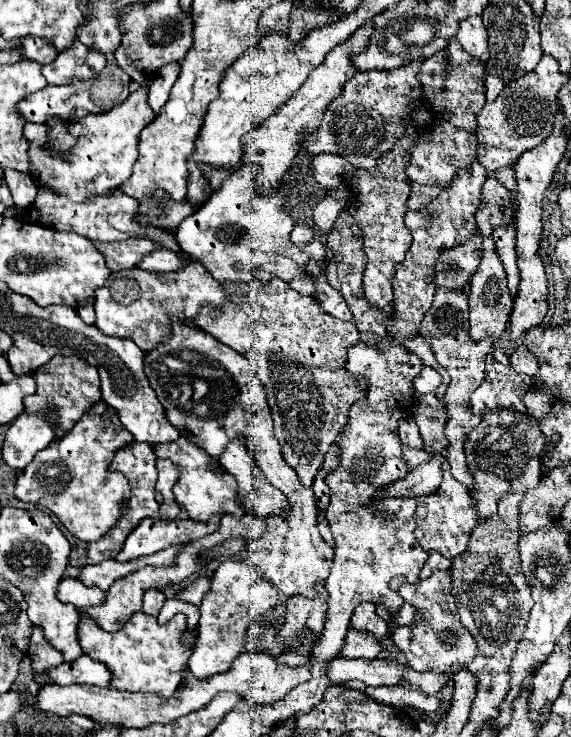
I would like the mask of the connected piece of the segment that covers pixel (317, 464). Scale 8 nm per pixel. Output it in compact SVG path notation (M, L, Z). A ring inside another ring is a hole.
M272 279L266 285L254 281L224 283L224 289L230 293L230 301L226 303L224 311L200 313L196 317L196 325L202 331L214 335L224 345L256 361L258 379L264 383L268 393L268 405L274 417L274 433L282 447L284 461L298 473L304 487L312 487L312 481L324 463L326 451L348 423L350 405L366 397L366 379L354 377L344 369L348 347L360 339L358 329L354 321L340 321L324 313L314 297L294 291L280 279Z

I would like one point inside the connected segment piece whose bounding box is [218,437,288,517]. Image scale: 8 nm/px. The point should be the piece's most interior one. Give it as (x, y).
(255, 493)

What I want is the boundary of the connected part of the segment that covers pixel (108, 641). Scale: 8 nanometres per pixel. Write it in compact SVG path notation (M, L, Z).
M136 613L132 619L116 633L100 631L92 623L92 619L80 619L78 623L78 639L82 653L96 659L104 661L104 665L112 673L110 687L130 691L130 693L154 693L162 695L164 699L170 699L174 691L180 687L184 679L184 669L188 667L188 659L192 651L180 643L180 633L186 627L186 615L180 613L176 615L170 623L158 625L156 617L150 617L146 613Z

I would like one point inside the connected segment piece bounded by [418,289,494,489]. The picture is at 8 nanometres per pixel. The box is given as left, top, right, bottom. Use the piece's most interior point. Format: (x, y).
(445, 327)

